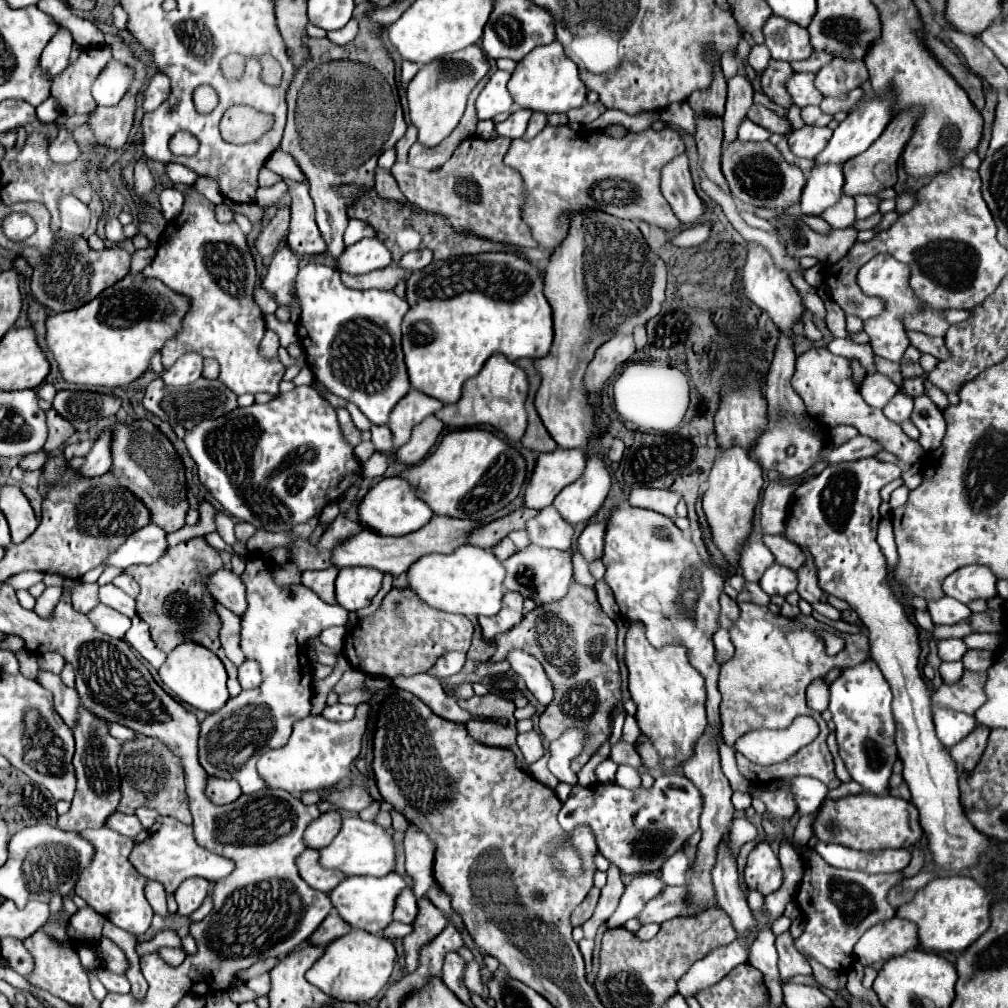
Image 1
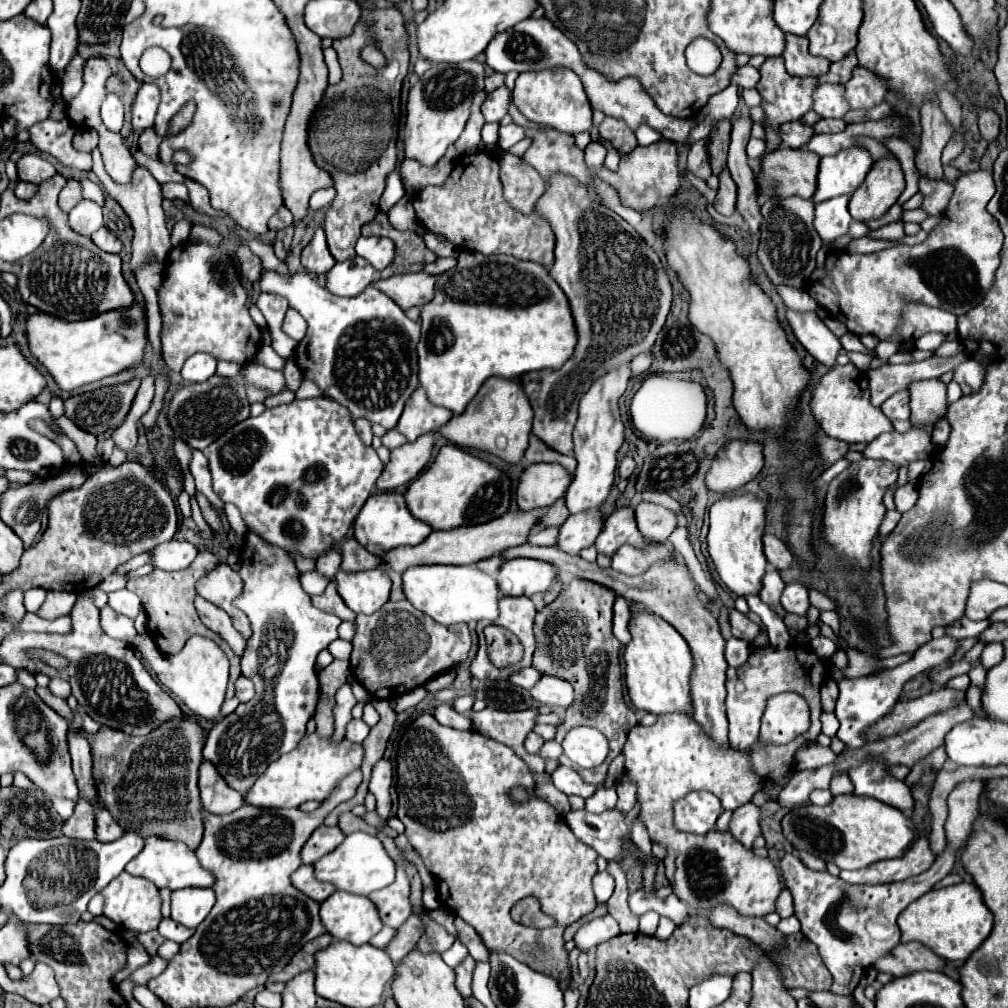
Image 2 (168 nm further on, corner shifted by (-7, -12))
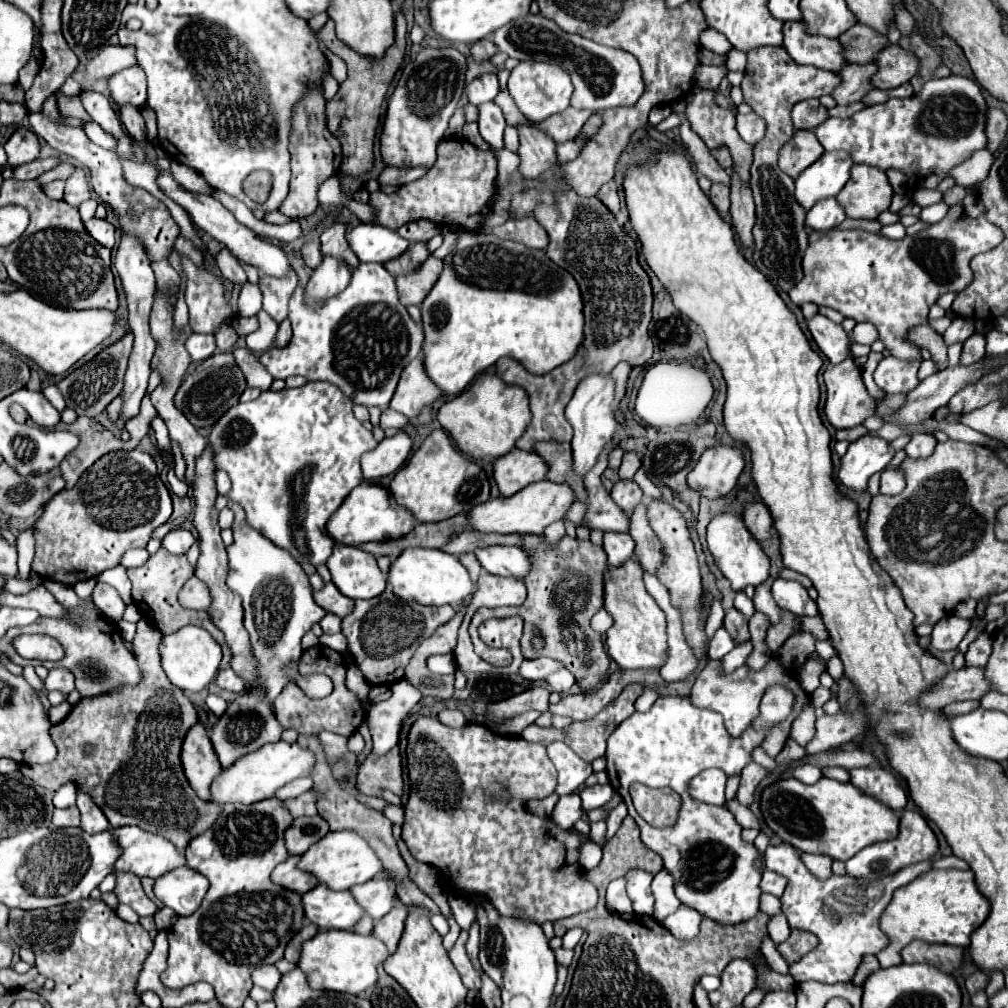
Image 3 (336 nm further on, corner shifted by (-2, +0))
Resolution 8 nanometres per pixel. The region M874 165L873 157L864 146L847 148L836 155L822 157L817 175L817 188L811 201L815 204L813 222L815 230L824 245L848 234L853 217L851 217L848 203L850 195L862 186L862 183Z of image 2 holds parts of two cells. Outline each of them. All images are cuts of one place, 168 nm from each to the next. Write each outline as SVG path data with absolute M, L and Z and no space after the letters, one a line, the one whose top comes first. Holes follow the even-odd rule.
M864 146L847 148L836 155L822 157L817 175L814 204L840 195L850 196L862 183L874 165L873 157Z
M840 195L815 204L814 227L824 245L848 234L853 222L848 208L849 198L848 195Z

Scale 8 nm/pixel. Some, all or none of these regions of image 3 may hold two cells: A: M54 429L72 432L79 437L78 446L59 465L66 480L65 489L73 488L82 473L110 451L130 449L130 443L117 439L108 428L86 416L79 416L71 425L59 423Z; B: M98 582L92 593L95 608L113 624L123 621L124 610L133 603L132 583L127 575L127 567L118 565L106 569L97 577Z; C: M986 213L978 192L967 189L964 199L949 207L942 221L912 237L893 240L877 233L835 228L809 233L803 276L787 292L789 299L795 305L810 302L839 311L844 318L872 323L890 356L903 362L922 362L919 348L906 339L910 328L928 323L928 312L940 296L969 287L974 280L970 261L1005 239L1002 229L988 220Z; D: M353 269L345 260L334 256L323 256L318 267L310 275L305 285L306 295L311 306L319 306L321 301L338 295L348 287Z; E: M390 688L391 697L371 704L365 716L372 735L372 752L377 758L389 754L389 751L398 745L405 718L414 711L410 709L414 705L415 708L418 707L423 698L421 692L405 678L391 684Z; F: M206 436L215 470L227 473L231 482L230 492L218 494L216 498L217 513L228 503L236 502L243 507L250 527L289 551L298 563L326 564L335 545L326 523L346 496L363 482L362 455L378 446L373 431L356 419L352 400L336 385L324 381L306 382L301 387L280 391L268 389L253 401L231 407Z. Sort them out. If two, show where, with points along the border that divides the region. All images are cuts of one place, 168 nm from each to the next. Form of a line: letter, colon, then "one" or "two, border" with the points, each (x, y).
A: one
B: two, border (98, 581), (109, 584), (127, 605)
C: one
D: one
E: one
F: one

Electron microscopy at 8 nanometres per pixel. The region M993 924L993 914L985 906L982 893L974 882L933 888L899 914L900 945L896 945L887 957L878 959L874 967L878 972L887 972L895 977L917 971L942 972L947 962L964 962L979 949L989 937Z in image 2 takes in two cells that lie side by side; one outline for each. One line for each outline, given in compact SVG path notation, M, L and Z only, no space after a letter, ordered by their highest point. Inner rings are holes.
M969 881L941 889L933 888L909 904L898 918L900 942L923 943L948 962L966 961L989 937L993 924L993 914L985 906L979 887Z
M912 941L900 942L900 945L896 945L895 949L891 950L891 954L878 959L874 967L878 972L904 977L917 971L942 972L947 962L923 943Z

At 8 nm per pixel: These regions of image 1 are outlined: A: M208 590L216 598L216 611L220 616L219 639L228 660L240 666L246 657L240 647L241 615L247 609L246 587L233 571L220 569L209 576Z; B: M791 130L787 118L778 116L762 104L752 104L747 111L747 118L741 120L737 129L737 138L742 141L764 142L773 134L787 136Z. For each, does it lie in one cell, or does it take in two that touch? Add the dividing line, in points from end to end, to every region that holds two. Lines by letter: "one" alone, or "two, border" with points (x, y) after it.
A: two, border (217, 602), (220, 602), (240, 616)
B: two, border (747, 118), (764, 126), (772, 134)

